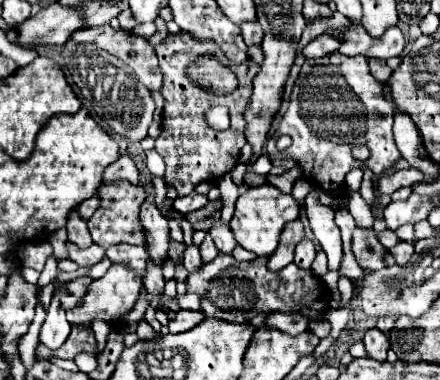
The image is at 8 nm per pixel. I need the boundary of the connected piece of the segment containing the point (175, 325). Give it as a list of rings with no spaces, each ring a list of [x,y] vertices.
[[[178,311],[176,319],[170,321],[168,329],[170,329],[170,333],[180,333],[180,331],[192,329],[200,321],[202,321],[202,313],[196,313],[196,311]]]

